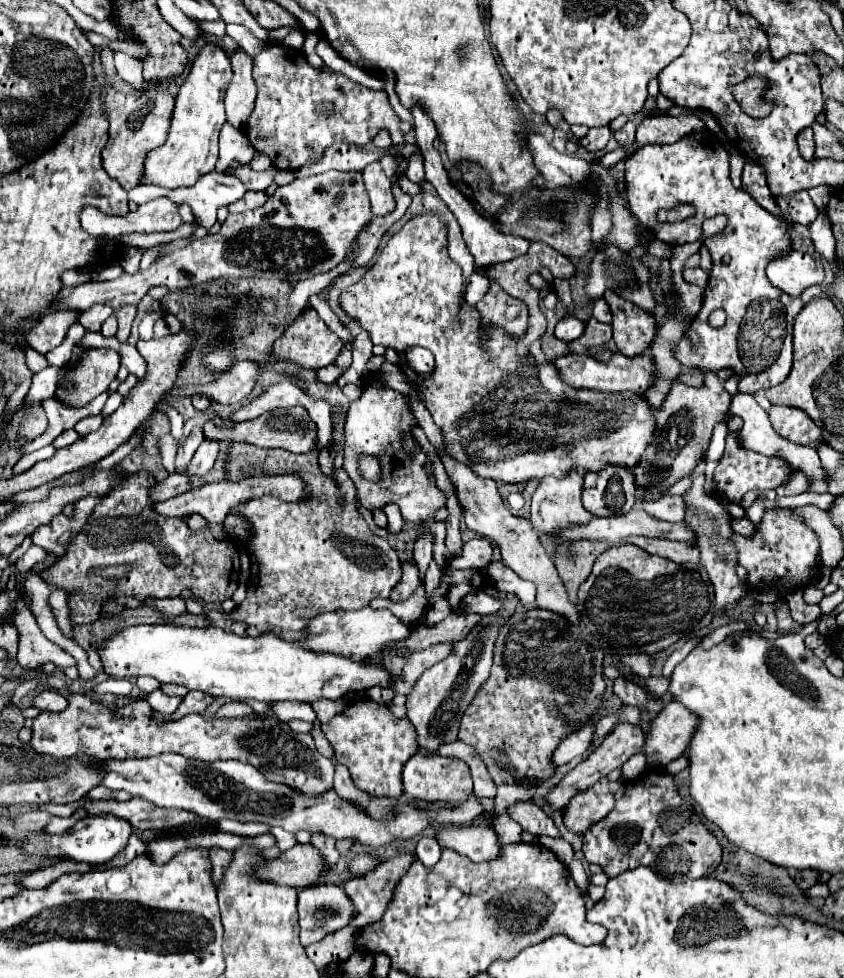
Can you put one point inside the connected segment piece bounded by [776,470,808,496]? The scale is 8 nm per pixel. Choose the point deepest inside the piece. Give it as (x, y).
(797, 484)

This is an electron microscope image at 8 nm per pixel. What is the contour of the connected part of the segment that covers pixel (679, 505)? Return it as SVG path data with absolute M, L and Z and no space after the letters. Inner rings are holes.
M664 496L658 500L640 500L642 508L656 518L678 522L684 518L684 500L682 496Z

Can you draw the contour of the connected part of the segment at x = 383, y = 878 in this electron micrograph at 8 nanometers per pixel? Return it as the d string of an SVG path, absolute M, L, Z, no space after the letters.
M402 854L402 856L390 858L376 872L366 874L362 880L344 882L342 888L352 898L354 908L358 910L350 926L364 928L368 924L378 922L384 916L388 904L392 902L396 884L414 862L418 862L416 854Z

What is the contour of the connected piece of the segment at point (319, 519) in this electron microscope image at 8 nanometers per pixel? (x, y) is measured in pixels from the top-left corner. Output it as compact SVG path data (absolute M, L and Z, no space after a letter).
M236 442L228 448L228 460L224 466L224 474L228 482L240 482L248 478L254 468L262 468L266 476L294 474L306 484L306 496L298 502L284 502L276 496L264 496L250 502L242 502L234 506L230 514L242 516L252 524L246 550L250 554L250 576L248 576L248 596L236 606L232 618L236 622L248 624L248 634L258 636L264 632L274 632L278 638L286 642L296 642L304 638L306 632L300 632L310 618L322 612L342 610L358 610L370 604L372 598L388 598L392 588L398 584L402 576L402 566L396 550L382 538L374 536L364 522L358 506L354 482L342 468L334 468L332 476L322 474L318 466L318 452L310 450L306 454L292 454L282 448L258 448L248 442Z

